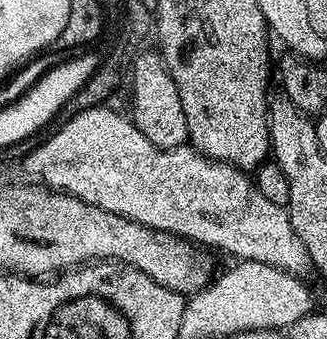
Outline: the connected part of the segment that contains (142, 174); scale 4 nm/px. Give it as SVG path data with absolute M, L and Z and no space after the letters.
M106 105L87 109L71 117L67 125L56 128L52 132L54 135L46 143L38 142L32 153L20 160L19 167L25 174L22 176L54 191L64 191L66 195L73 195L76 199L121 215L153 231L180 235L202 248L218 247L219 250L234 255L234 260L254 259L290 271L293 275L306 274L305 267L310 266L309 254L291 225L288 210L267 201L267 197L259 193L256 182L244 170L209 159L189 145L171 149L151 145L151 141L147 141L147 137L139 133L128 114L120 115L111 108L112 106Z

